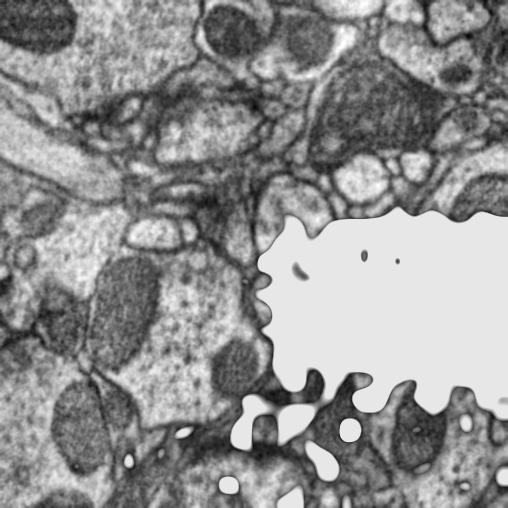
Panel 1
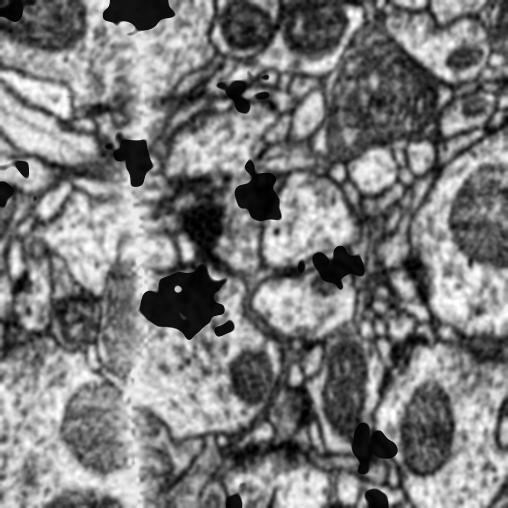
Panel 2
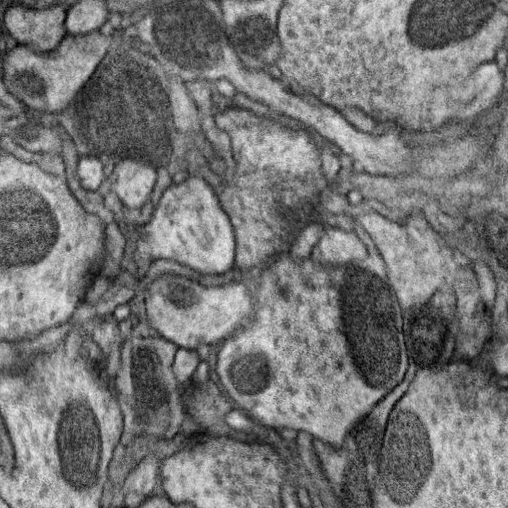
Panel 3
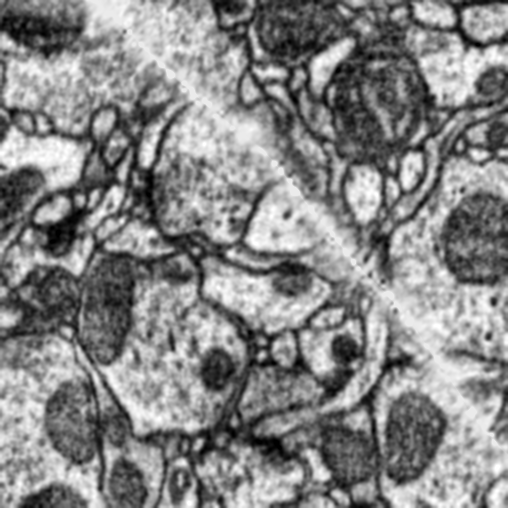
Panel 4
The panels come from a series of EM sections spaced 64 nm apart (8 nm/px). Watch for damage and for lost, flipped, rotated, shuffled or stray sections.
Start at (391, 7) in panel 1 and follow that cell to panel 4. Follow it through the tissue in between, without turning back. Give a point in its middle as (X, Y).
(434, 13)

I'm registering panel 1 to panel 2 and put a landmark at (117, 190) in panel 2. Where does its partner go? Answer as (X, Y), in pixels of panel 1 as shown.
(104, 199)

